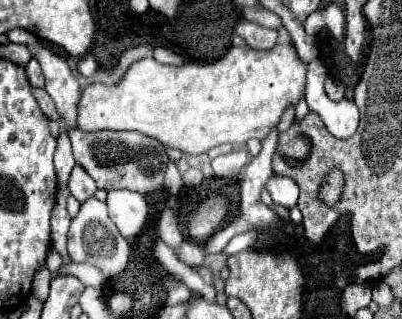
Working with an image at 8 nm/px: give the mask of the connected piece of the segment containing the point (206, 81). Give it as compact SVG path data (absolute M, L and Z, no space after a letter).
M294 43L276 45L268 51L256 51L248 45L230 47L224 57L212 63L188 63L182 67L162 65L156 59L142 59L134 63L124 79L114 85L94 83L82 91L78 105L78 127L82 131L138 131L158 139L162 145L174 147L182 153L200 155L212 147L232 143L244 145L248 139L264 139L280 123L288 107L296 107L306 93L306 63L298 57Z

